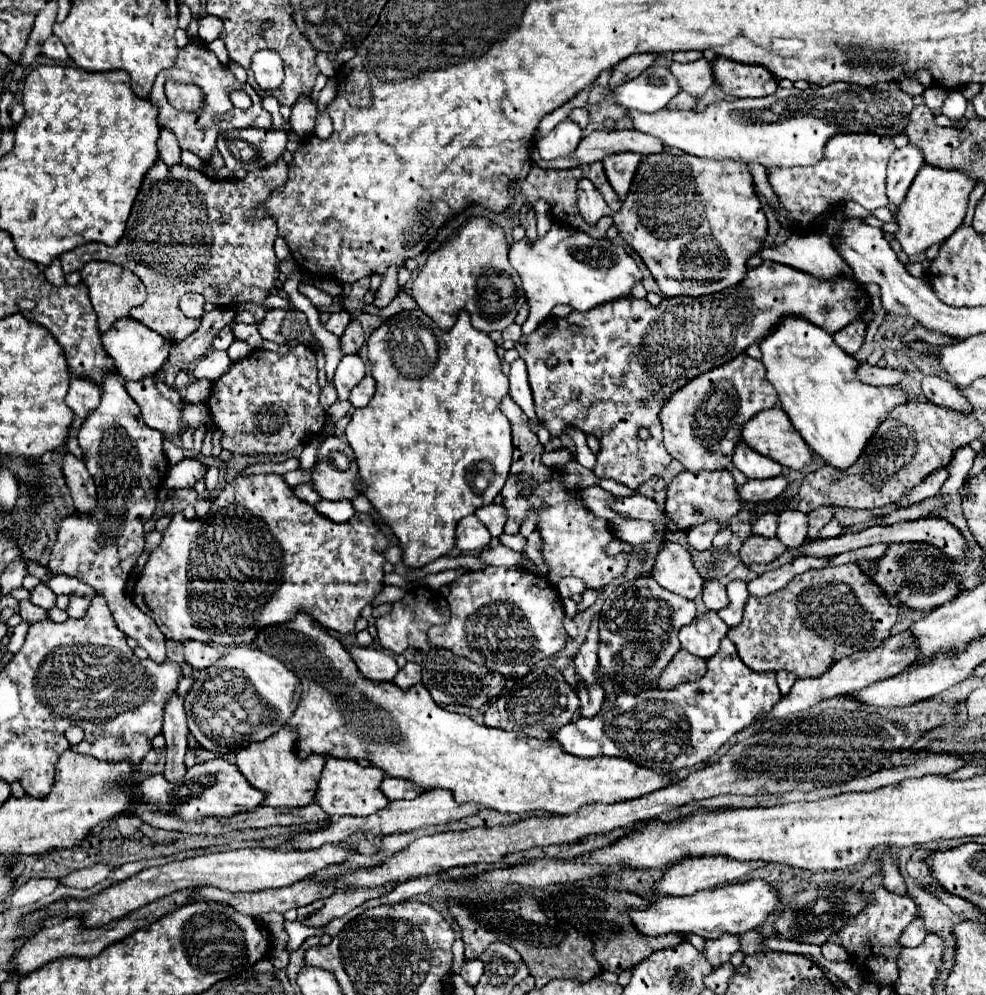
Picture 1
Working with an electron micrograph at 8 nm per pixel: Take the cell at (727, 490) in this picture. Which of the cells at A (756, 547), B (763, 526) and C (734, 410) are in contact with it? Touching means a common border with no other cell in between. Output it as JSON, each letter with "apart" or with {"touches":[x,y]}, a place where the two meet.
{"A":"apart","B":"apart","C":{"touches":[705,470]}}

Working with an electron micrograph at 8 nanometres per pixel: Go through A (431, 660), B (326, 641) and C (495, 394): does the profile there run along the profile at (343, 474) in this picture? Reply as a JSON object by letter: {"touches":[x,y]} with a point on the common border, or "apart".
{"A":"apart","B":"apart","C":{"touches":[356,465]}}

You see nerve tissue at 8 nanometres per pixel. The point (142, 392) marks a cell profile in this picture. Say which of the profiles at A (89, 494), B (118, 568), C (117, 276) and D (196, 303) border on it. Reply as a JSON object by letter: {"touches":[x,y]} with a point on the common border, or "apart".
{"A":"apart","B":{"touches":[140,411]},"C":"apart","D":"apart"}

